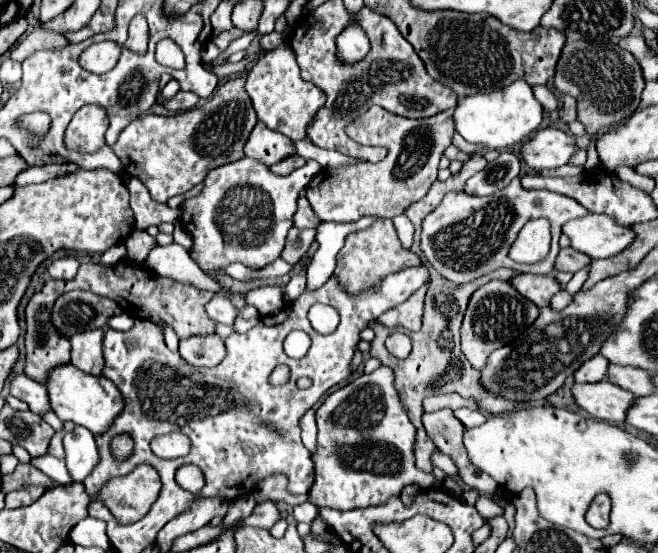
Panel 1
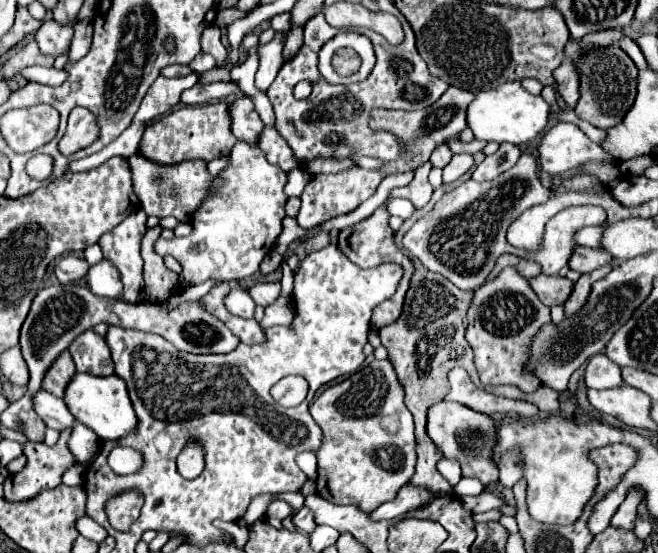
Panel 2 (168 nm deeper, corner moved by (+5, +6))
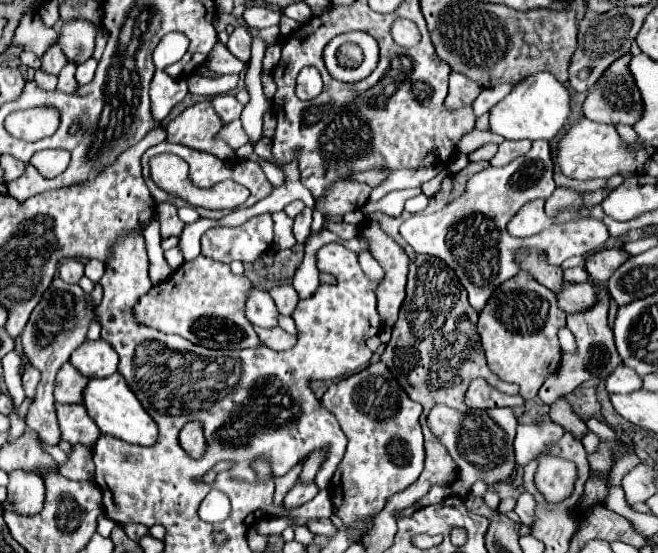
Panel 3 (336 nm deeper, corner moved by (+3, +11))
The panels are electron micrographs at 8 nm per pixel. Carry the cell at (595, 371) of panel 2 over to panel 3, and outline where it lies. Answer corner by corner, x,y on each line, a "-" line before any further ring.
620,365
606,381
606,387
610,393
634,393
642,389
642,377
634,373
634,369

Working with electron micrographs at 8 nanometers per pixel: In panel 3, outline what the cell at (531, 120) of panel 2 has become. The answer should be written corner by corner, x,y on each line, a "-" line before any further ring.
538,73
522,79
508,97
490,109
490,131
504,139
554,139
570,119
570,91
552,73

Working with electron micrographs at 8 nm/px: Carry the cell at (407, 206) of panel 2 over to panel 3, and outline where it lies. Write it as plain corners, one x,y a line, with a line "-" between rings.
418,195
418,197
412,197
406,201
406,213
420,213
428,207
428,197
426,195

